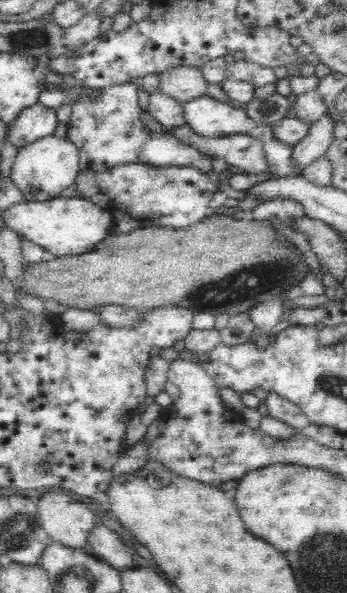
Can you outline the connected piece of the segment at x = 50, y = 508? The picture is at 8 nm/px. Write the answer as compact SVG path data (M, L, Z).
M46 491L38 501L38 514L52 542L73 549L88 549L96 514L88 505L73 500L69 495Z

